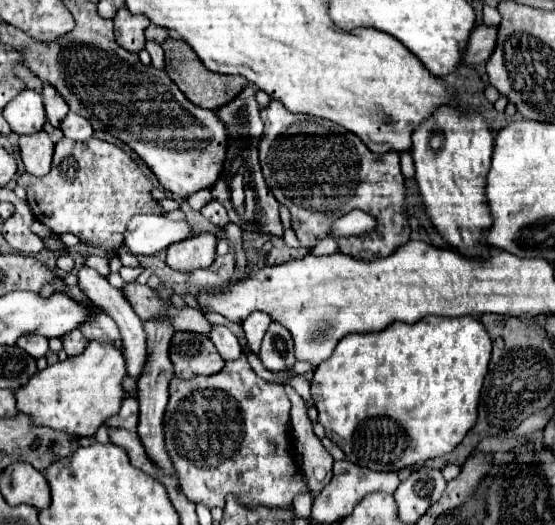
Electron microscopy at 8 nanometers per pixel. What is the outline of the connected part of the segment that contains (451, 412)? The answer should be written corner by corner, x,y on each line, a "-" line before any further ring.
426,316
416,324
404,324
404,322
394,322
392,326
388,326
382,332
372,332
372,334
348,334
346,338
342,338
338,342
338,346
334,348
334,354
322,362
316,370
314,370
314,378
312,378
312,400
314,406
318,410
318,422
324,426
326,436
342,448
342,452
346,454
346,460
364,466
368,470
376,470
376,472
396,472
420,462
426,462
428,458
436,458
436,456
444,456
450,454
468,434
468,430
476,424
478,420
478,400
480,400
480,390
484,384
484,376
488,372
488,364
490,364
490,352
492,352
492,342
490,336
486,334
486,328
476,320
476,318
442,318
442,316

